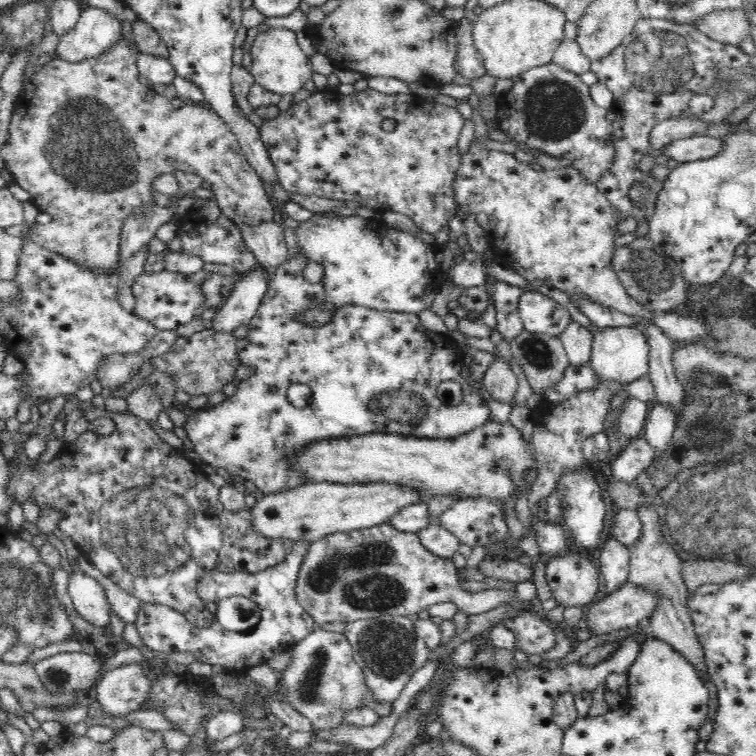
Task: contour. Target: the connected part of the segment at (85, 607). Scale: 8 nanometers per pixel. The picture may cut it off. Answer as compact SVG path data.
M80 568L70 574L68 591L76 610L89 623L103 628L111 624L111 604L100 581L91 578Z

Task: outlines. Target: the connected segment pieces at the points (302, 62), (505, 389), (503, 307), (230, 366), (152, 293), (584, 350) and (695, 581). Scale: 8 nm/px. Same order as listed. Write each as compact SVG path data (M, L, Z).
M284 27L267 28L257 34L251 45L252 68L251 75L255 83L270 93L294 95L311 80L314 70L302 48L298 45L296 32Z
M501 357L494 358L483 373L482 381L491 398L500 402L512 402L518 388L518 378L508 362Z
M498 281L491 288L491 293L496 307L497 327L500 334L510 341L525 329L518 308L523 291L519 287Z
M210 327L192 336L178 337L174 348L163 356L154 357L153 364L160 372L173 376L180 391L187 392L192 397L211 395L222 391L236 377L236 370L242 365L238 357L238 341L233 331L222 332Z
M162 270L158 273L143 271L133 282L133 295L135 296L135 316L145 318L160 331L176 331L181 326L201 317L207 308L205 294L201 284L196 284L179 272Z
M572 321L569 327L560 334L559 338L570 364L575 367L590 366L592 359L593 335L590 329Z
M720 559L682 560L683 580L689 595L708 584L722 584L749 577L749 568Z

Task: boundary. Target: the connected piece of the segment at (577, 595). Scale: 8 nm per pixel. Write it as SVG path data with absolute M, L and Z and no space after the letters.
M583 553L564 554L547 561L546 579L558 605L587 608L599 588L599 570Z

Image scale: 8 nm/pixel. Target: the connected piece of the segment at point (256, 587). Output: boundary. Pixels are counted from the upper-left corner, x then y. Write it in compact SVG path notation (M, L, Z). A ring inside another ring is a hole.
M292 540L292 546L286 548L286 557L275 566L266 568L261 573L248 572L220 572L217 569L211 572L206 572L204 578L198 582L198 595L201 603L212 615L217 614L217 604L224 598L232 596L244 596L256 602L261 611L260 624L248 632L236 633L230 630L225 630L217 620L215 620L210 628L204 630L198 629L194 624L190 623L181 613L166 606L164 604L150 604L142 603L138 610L137 620L135 626L139 636L143 638L144 644L156 650L156 652L170 654L171 652L191 652L196 657L196 660L211 664L212 666L225 666L230 671L236 673L245 673L252 666L262 664L263 661L269 661L274 655L284 652L284 650L291 649L295 644L298 644L303 638L310 635L316 628L314 620L298 603L296 597L296 584L298 576L300 576L300 569L306 560L306 554L310 550L311 543L307 540Z

